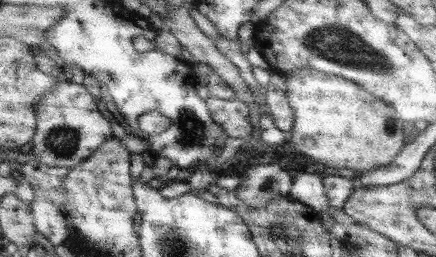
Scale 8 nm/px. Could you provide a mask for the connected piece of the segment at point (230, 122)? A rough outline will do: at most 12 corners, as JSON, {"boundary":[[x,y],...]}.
{"boundary":[[209,95],[204,103],[226,136],[242,138],[255,130],[242,101]]}

